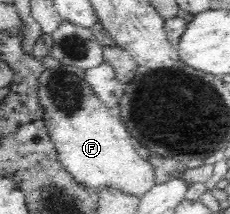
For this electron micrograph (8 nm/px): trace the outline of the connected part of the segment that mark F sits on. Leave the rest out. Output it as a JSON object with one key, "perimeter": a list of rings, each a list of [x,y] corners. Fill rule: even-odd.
{"perimeter":[[[63,64],[53,69],[44,68],[38,82],[40,85],[38,98],[44,111],[46,130],[55,144],[58,160],[77,182],[95,191],[109,186],[139,197],[156,184],[154,168],[148,160],[141,158],[139,151],[135,149],[135,141],[117,112],[103,104],[103,101],[85,81],[84,69]]]}

